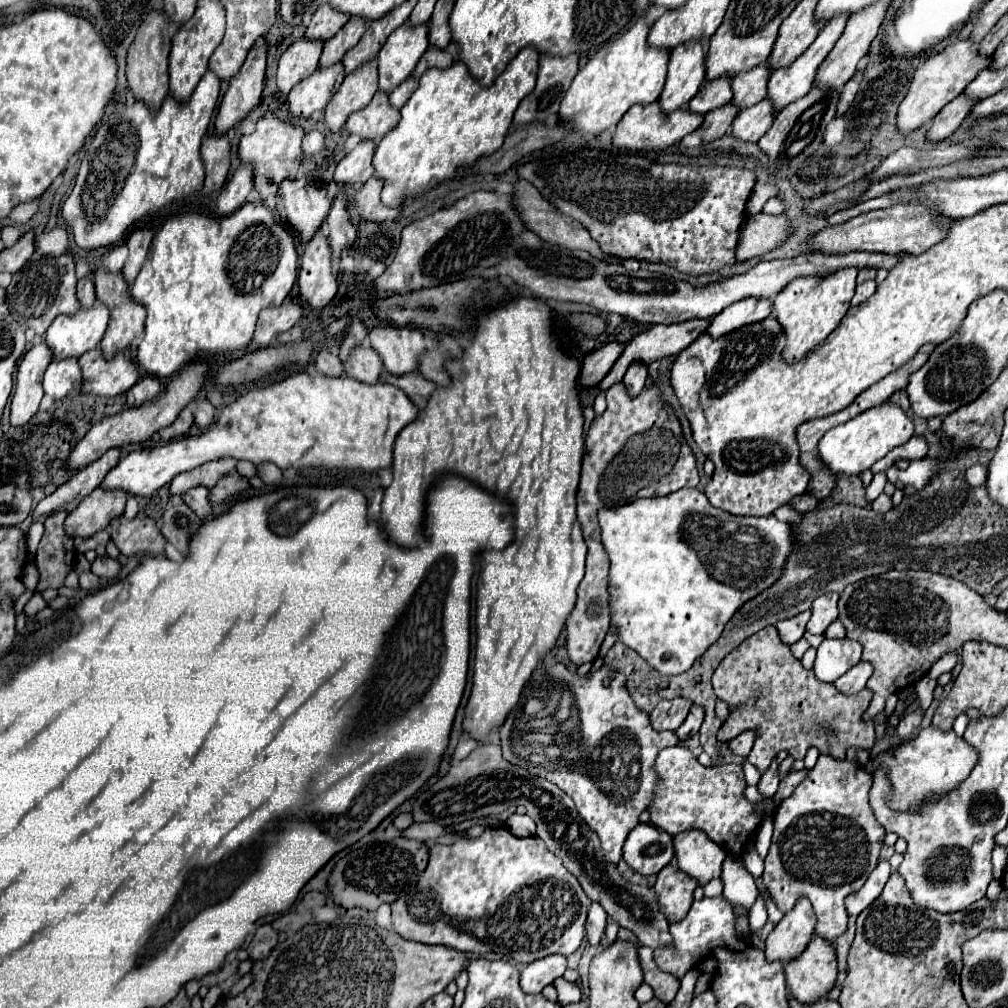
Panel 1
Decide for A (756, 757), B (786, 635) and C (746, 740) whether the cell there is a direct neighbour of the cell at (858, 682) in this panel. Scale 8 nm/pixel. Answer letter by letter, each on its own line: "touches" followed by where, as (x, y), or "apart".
A: touches (846, 693)
B: apart
C: apart

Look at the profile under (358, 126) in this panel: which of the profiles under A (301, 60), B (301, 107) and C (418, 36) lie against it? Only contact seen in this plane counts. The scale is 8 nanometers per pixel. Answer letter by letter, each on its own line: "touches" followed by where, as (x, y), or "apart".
A: apart
B: apart
C: touches (383, 91)

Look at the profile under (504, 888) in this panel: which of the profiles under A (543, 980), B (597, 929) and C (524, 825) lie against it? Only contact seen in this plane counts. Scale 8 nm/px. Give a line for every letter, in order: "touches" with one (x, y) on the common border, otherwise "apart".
A: touches (545, 957)
B: touches (586, 918)
C: touches (516, 835)

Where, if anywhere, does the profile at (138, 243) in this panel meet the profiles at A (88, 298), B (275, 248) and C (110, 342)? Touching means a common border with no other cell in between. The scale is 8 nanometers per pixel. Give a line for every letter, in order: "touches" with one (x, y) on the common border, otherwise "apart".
A: apart
B: touches (144, 261)
C: touches (125, 279)

